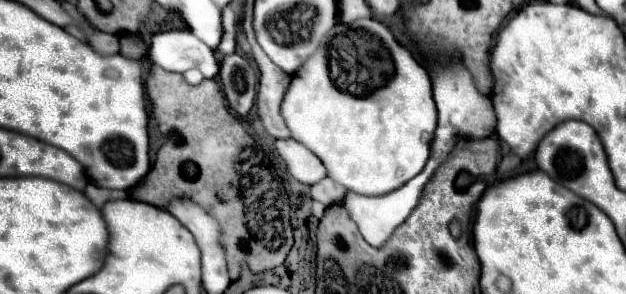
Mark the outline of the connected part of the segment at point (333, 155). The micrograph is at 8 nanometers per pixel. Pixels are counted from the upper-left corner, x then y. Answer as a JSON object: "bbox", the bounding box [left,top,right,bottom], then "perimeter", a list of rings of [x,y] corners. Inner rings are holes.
{"bbox":[280,19,436,195],"perimeter":[[[358,19],[350,23],[350,29],[336,29],[334,37],[344,37],[344,49],[324,45],[308,57],[292,75],[280,113],[290,129],[290,137],[320,157],[330,179],[360,195],[386,195],[418,175],[430,155],[430,141],[436,129],[432,81],[410,51],[376,19]]]}

